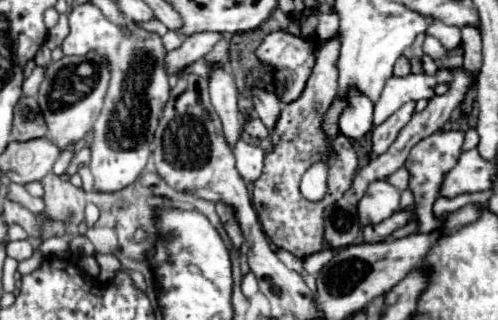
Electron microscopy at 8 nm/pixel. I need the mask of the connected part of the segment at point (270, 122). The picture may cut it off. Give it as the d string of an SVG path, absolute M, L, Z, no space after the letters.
M255 91L255 115L265 123L265 127L271 131L279 119L279 113L281 113L281 107L279 107L279 101L275 97L275 93L271 91Z

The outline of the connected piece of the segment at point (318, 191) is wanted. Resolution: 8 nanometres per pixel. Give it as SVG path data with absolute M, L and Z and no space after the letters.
M317 161L313 163L303 179L301 179L301 193L309 201L319 201L327 193L327 173L329 173L329 163L327 161Z

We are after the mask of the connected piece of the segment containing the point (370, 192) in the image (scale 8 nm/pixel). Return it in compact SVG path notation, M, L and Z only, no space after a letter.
M375 181L359 201L361 225L377 225L399 209L401 193L387 181Z

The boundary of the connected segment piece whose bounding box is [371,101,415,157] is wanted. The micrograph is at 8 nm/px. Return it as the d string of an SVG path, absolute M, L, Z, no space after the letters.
M405 103L399 111L395 111L387 121L383 121L379 127L371 131L371 153L377 157L389 149L389 145L395 141L399 131L409 123L413 115L415 103Z

